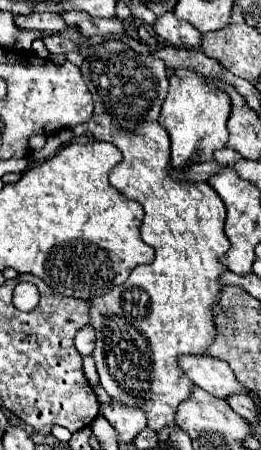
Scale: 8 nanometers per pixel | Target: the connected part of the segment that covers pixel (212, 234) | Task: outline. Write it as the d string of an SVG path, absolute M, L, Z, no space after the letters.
M117 43L117 51L107 51L105 45L93 47L91 55L83 55L81 73L93 95L95 111L87 121L87 131L95 139L109 141L117 145L123 153L123 161L115 165L109 173L111 185L117 187L129 199L143 205L145 219L141 225L141 235L147 245L155 249L155 261L151 265L141 265L131 271L123 285L117 285L109 293L91 299L89 321L97 331L93 361L101 387L117 401L125 405L139 405L147 415L147 425L153 431L175 425L175 409L191 393L191 381L177 367L177 355L181 353L207 353L207 345L215 337L215 327L211 319L211 305L219 297L221 283L219 275L225 271L219 257L229 249L229 241L223 233L225 225L225 205L217 191L207 183L179 181L171 177L171 153L167 131L157 123L163 99L167 95L167 67L161 59L137 53L127 45Z

